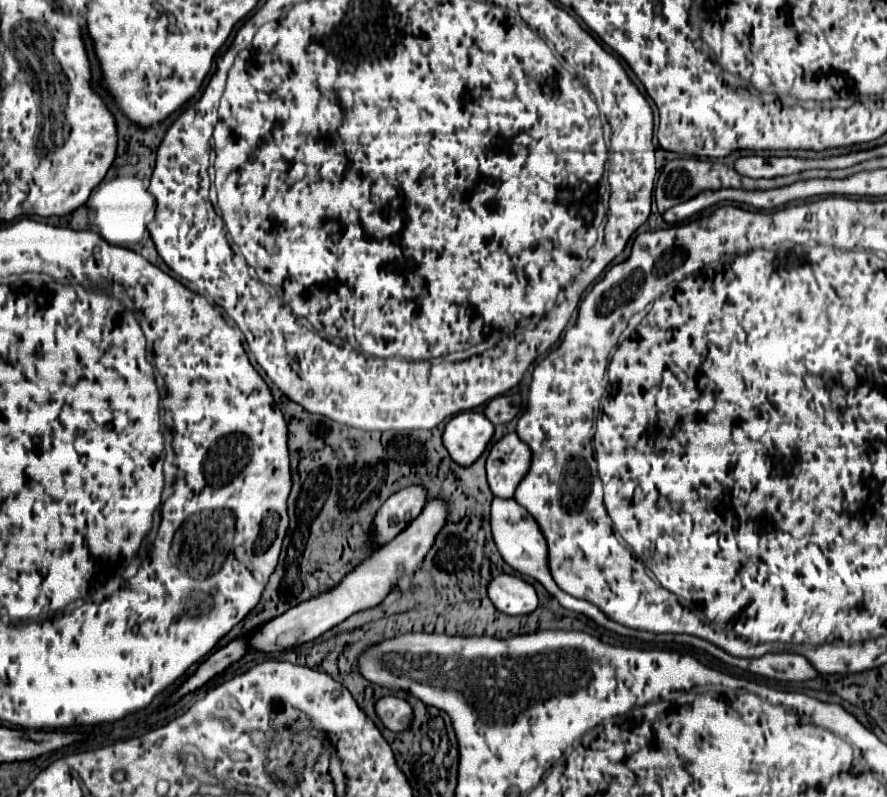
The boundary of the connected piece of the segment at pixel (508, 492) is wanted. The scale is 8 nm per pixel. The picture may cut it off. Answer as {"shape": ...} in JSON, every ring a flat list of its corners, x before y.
{"shape":[[517,433,505,435,493,445,487,459,487,481,495,497,513,499,517,485,531,465,531,449]]}

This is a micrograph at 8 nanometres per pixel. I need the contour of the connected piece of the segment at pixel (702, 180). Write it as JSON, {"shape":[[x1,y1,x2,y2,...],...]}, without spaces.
{"shape":[[675,159,669,161,661,173,659,173,659,181,655,187,655,201,657,201,657,209,659,213,665,213,667,209,689,201,693,197,697,197,703,191,717,191,717,189,745,189,745,191,767,191,767,189,775,189,775,187,785,187,791,185,795,181,805,181,805,179,835,179,835,177,849,177,849,175,837,175,833,171,823,171,823,169,813,169,813,171,805,171,805,173,797,173,797,175,789,175,789,177,777,177,777,179,749,179,739,175,735,169,723,165,721,161,701,161,701,159]]}

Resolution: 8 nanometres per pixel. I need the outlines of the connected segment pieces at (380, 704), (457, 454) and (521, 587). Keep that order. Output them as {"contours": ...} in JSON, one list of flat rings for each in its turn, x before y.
{"contours":[[[387,695,381,697,375,705,375,711,379,715,379,719,383,721,383,725,395,733,407,731,411,721,413,721,413,709,411,705,395,695]],[[465,411,453,417,443,433,443,443,459,465,471,465,487,449,495,433,493,423,479,411]],[[499,575,489,583,489,599,507,615,529,615,539,607,537,591,531,583,513,575]]]}

